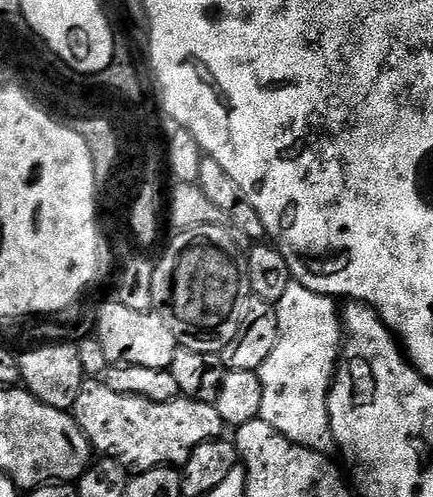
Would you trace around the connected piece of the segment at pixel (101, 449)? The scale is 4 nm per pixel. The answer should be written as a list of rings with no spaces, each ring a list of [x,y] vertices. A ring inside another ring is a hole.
[[[86,380],[70,413],[97,455],[118,460],[118,464],[136,474],[159,466],[183,467],[198,444],[219,438],[226,430],[213,403],[181,396],[173,402],[158,404],[142,396],[110,392],[103,380]]]

